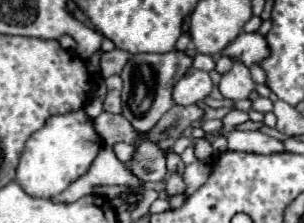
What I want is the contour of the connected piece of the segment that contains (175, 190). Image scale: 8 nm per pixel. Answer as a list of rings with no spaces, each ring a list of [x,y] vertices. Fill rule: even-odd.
[[[172,174],[172,176],[166,180],[166,192],[168,192],[168,196],[182,194],[184,188],[186,188],[186,184],[184,184],[182,174]]]

